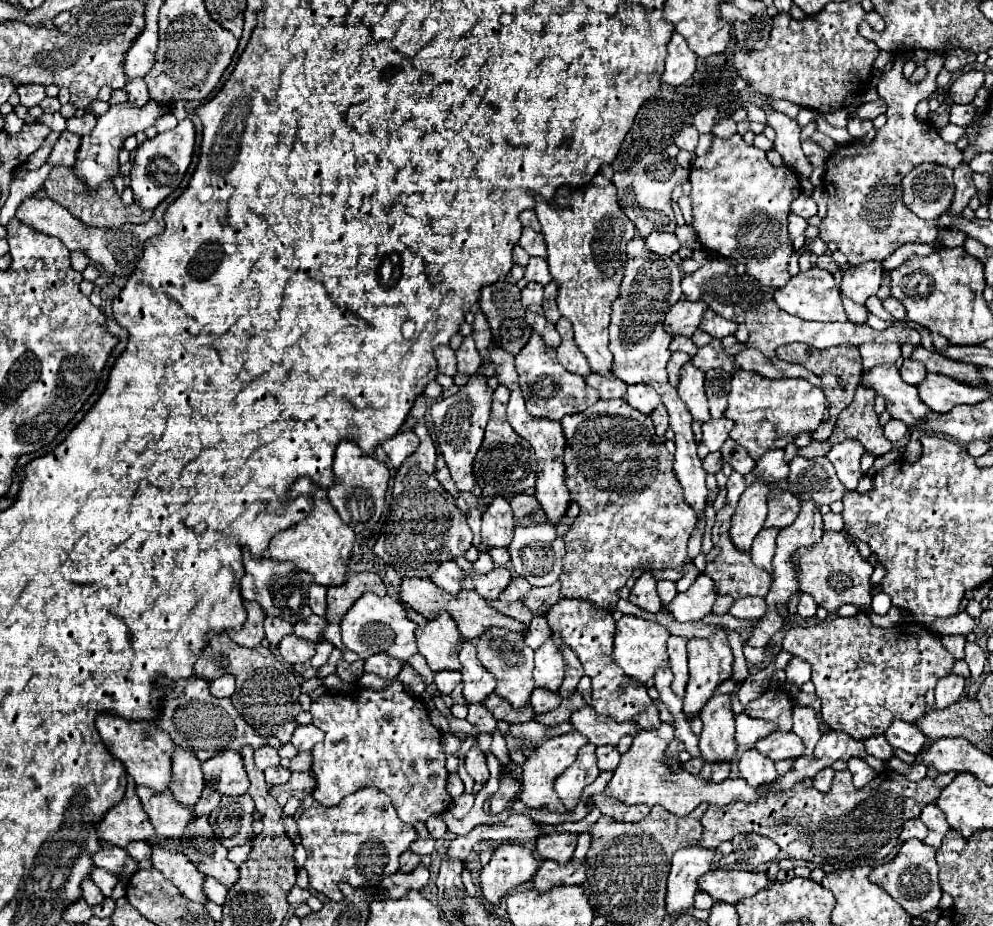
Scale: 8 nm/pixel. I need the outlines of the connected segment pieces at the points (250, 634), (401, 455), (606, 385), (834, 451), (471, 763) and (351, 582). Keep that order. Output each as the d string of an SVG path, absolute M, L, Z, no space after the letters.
M245 603L247 607L247 621L243 625L241 631L227 631L227 635L243 647L257 647L261 645L261 641L265 639L265 631L263 631L263 621L265 621L265 613L261 611L259 603Z
M401 431L393 439L383 443L383 451L389 455L393 467L397 469L409 455L415 453L419 447L419 437L413 431Z
M597 373L587 375L585 383L591 385L593 389L597 389L601 399L617 399L617 397L623 397L625 391L627 391L627 385L621 379L617 379L617 377L601 377Z
M857 441L837 443L827 453L827 457L833 463L833 467L837 469L837 477L841 479L845 489L857 489L857 483L861 479L859 459L863 453L865 453L865 449Z
M473 745L467 753L467 759L465 759L465 769L467 773L473 777L475 783L479 785L485 785L487 779L489 779L489 771L487 771L487 763L485 763L485 755L481 755L481 751L477 751L477 747Z
M363 571L351 575L343 585L327 589L327 615L329 627L325 629L325 641L333 643L335 647L343 647L341 643L341 619L349 611L349 607L367 591L377 593L379 597L385 595L385 583L377 573Z

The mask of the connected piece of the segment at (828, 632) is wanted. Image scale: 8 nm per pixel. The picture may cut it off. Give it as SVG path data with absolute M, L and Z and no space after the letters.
M865 613L853 617L833 617L813 627L789 627L785 631L781 649L811 665L811 681L815 683L817 697L823 701L823 719L835 731L847 733L855 739L867 739L871 735L885 733L889 721L893 719L915 723L919 717L923 717L925 693L933 689L939 679L947 677L955 663L953 655L941 645L941 637L931 629L917 627L917 623L899 623L889 629L879 629L871 625Z

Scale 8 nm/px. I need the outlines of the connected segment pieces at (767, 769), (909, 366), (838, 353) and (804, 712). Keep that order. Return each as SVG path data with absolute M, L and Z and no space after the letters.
M749 749L749 751L745 751L741 755L739 773L749 785L771 783L777 777L775 763L771 759L767 759L767 757L763 757L761 753L757 753L755 749Z
M905 359L905 363L899 369L899 373L901 373L903 381L909 383L909 385L919 385L927 377L925 365L923 363L917 363L917 361L911 361L911 359Z
M791 343L791 345L779 347L777 357L783 359L783 361L789 361L789 363L803 365L803 367L807 367L811 373L815 373L821 379L821 391L825 393L827 403L829 403L829 417L815 429L813 439L815 441L825 441L831 435L833 427L835 427L837 415L853 401L855 389L861 383L863 371L861 371L859 349L853 347L853 345L841 345L841 347L829 347L829 349L813 349L813 347L805 345L805 343Z
M793 701L793 733L803 739L803 745L805 745L803 755L811 755L821 737L817 715L811 707L801 707L795 701Z

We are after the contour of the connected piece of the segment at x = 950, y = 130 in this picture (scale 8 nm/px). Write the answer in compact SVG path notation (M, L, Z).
M947 123L943 129L939 129L939 135L941 135L941 139L947 141L947 143L957 143L957 141L965 135L965 129L959 127L959 125Z

